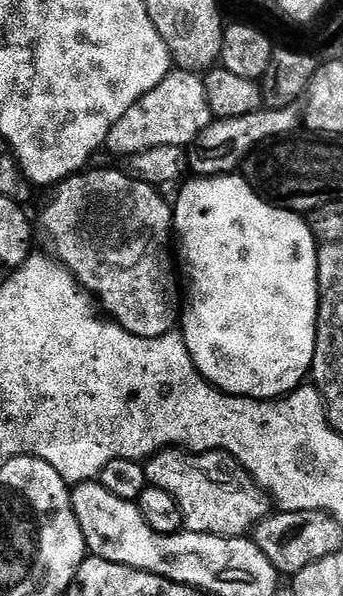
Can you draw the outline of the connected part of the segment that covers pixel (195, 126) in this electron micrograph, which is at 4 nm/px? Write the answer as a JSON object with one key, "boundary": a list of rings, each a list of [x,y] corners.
{"boundary":[[[173,70],[150,94],[146,94],[110,130],[107,151],[131,158],[152,148],[174,146],[184,148],[195,145],[206,129],[214,122],[212,107],[208,101],[208,86],[195,71]]]}

